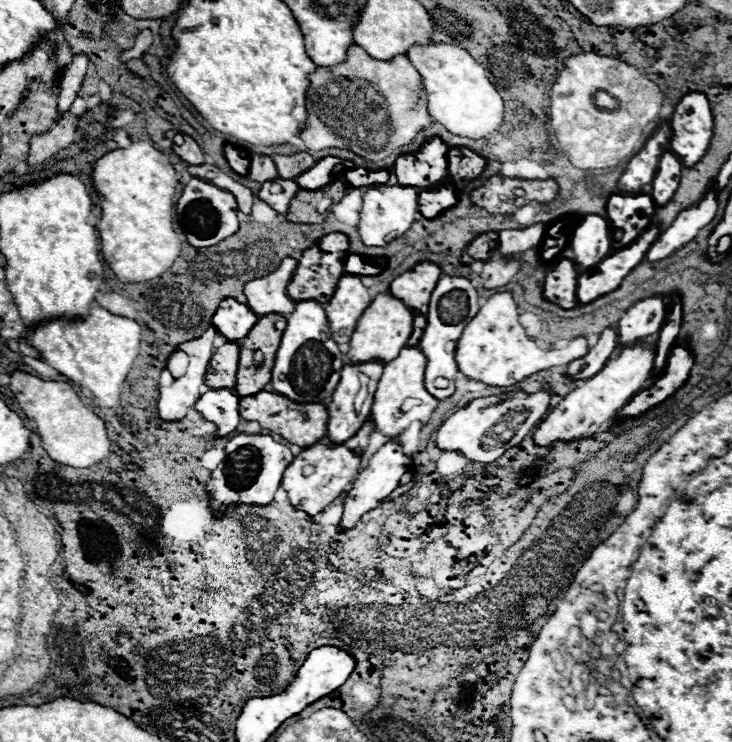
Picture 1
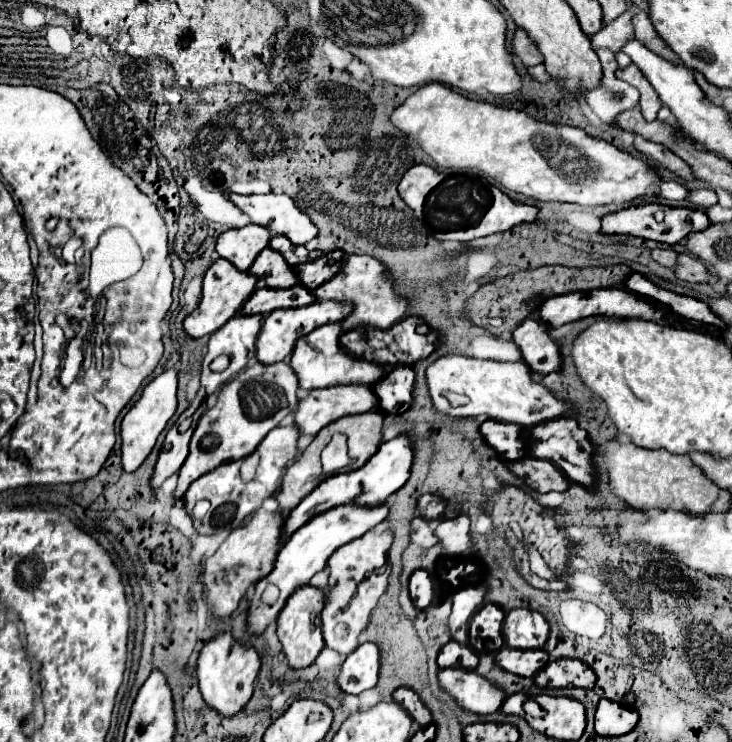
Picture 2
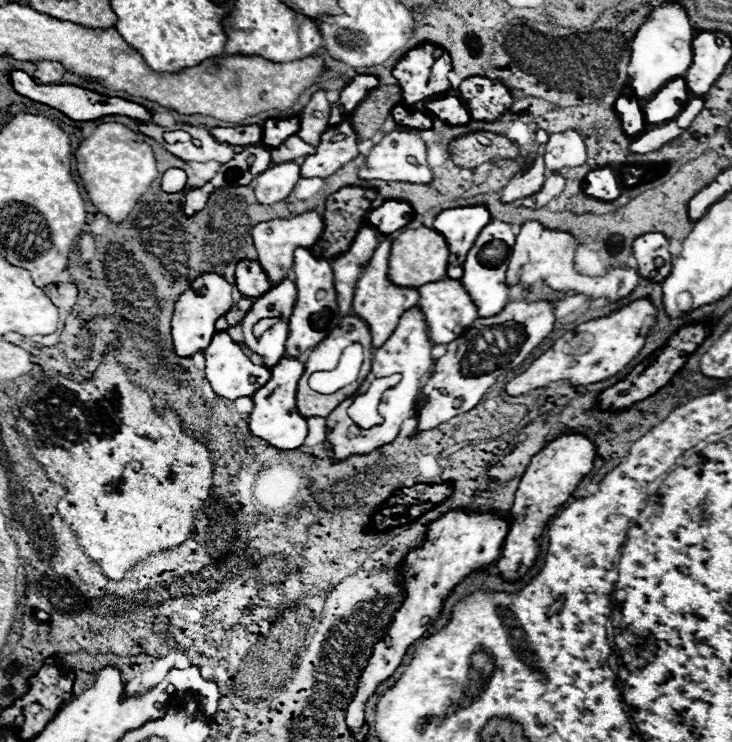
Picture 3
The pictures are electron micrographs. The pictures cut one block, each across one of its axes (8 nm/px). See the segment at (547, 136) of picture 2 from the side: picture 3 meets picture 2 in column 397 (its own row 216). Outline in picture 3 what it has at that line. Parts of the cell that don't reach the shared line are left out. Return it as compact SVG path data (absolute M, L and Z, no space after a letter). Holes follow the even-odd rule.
M116 122L96 126L92 136L80 142L74 158L76 170L82 178L82 186L86 188L90 202L114 222L122 222L132 212L138 198L158 176L152 146L136 140L136 134L130 128Z

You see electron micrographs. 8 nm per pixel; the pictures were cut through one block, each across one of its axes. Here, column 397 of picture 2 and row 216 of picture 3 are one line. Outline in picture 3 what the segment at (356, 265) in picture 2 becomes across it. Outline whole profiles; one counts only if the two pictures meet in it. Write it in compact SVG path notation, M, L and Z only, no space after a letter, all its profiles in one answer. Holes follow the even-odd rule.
M314 210L298 214L298 216L292 216L292 218L276 218L276 220L260 222L260 224L256 224L252 228L254 246L258 250L258 262L266 270L268 278L272 280L272 284L282 282L288 276L288 270L292 268L292 260L294 260L294 250L298 246L310 248L320 238L322 232L324 232L324 220Z

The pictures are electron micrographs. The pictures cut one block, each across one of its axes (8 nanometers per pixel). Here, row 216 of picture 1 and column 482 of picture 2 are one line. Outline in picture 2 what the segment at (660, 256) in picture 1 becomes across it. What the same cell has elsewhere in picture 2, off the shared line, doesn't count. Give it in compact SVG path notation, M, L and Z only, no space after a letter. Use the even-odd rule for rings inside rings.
M444 668L438 674L442 688L456 698L456 702L474 714L492 714L506 700L506 692L474 670Z

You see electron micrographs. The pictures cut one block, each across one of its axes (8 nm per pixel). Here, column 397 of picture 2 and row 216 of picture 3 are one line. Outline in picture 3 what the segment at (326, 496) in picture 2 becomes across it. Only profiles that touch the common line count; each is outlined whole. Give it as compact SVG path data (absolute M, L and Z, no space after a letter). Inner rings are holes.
M486 206L448 208L436 216L434 228L444 234L448 248L450 248L450 260L448 260L450 278L462 278L462 262L466 260L468 250L472 248L474 240L484 228L478 224L490 222L490 220L492 218Z

